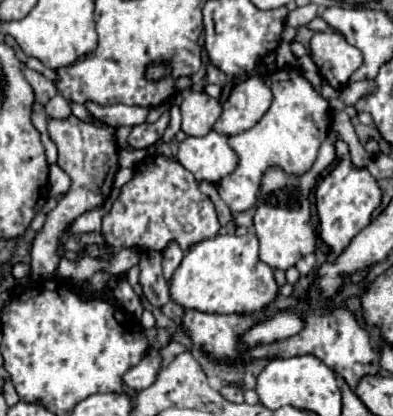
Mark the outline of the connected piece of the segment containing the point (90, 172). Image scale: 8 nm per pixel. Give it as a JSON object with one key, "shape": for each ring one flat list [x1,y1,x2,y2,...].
{"shape":[[70,116,66,120,48,120,48,134,58,148,58,166,68,172,72,186,58,206,46,214,46,222,30,246,30,266,34,280,47,279,57,268,60,256,56,254,56,242,62,230,72,224,80,214,98,208,110,196,112,180,118,170,118,148,116,148,116,130,110,126,94,126]]}

